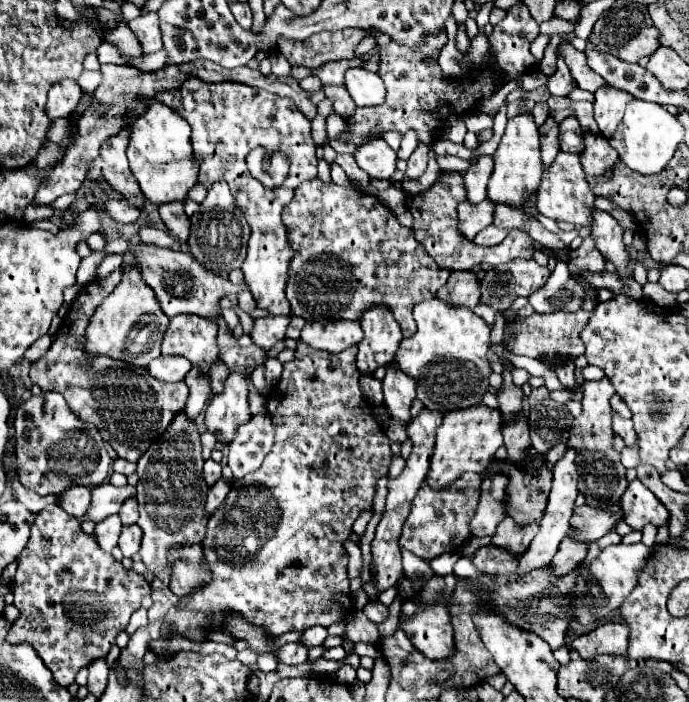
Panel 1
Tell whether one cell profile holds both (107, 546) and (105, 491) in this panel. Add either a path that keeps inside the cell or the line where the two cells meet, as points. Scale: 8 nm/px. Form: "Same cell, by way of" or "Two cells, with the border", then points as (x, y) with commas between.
Two cells, with the border (97, 523), (101, 522), (102, 520), (105, 520), (106, 518), (108, 518), (108, 516), (113, 516), (114, 514), (119, 515)

